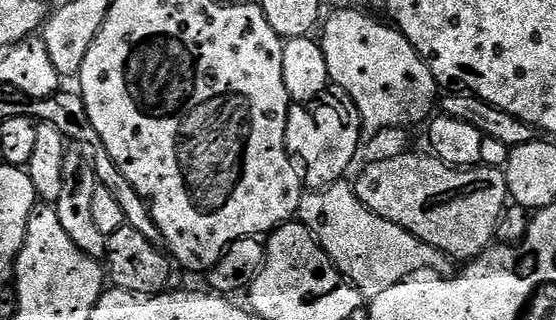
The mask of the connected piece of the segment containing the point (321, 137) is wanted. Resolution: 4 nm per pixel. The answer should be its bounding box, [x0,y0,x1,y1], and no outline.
[285,96,361,191]

